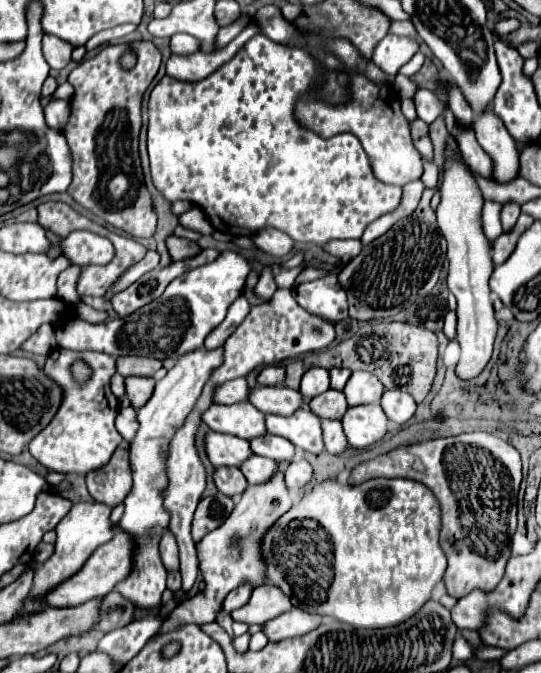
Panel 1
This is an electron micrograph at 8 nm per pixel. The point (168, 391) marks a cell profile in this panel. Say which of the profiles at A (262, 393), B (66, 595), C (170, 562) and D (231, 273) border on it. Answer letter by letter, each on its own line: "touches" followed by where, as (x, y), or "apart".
A: apart
B: touches (131, 556)
C: touches (159, 552)
D: touches (188, 351)

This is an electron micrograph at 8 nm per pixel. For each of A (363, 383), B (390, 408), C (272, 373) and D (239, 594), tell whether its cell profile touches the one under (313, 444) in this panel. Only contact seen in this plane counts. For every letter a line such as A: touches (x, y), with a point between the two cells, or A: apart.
A: apart
B: apart
C: apart
D: apart

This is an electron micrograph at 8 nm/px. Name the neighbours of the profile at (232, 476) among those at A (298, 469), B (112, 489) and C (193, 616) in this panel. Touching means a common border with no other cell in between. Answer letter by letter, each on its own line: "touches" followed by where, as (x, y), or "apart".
A: apart
B: apart
C: touches (243, 490)

